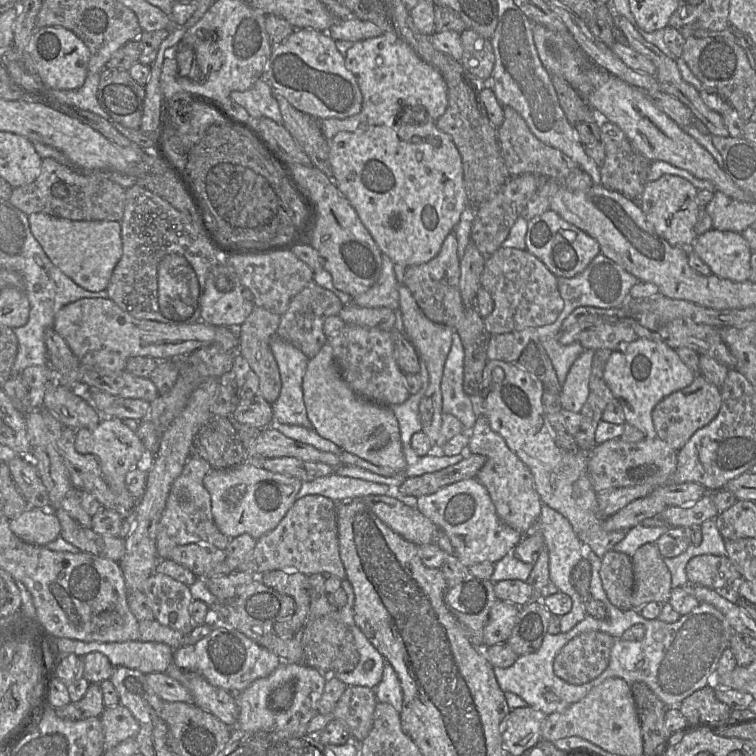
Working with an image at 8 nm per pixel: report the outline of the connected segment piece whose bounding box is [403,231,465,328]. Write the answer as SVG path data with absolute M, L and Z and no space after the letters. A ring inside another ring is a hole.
M452 231L434 258L423 264L406 267L403 281L427 318L452 328L457 326L465 309L460 294L460 259L457 250L457 239Z

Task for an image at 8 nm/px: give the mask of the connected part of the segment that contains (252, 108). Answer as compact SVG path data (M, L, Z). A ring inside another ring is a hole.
M264 78L258 79L247 91L231 92L229 97L249 113L251 120L266 117L277 124L283 124L279 104L271 86Z

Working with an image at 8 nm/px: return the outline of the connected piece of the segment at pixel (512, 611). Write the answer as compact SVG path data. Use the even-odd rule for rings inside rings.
M498 601L490 610L483 629L484 647L506 643L517 621L520 608L510 602Z

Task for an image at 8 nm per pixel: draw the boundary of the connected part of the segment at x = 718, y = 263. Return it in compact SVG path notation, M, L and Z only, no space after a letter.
M711 229L703 235L697 236L690 250L696 253L709 266L712 274L734 282L749 280L752 251L741 233Z

